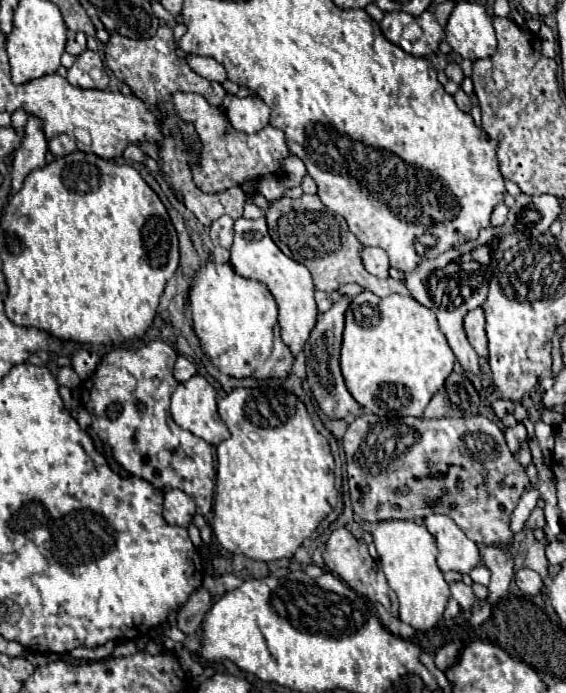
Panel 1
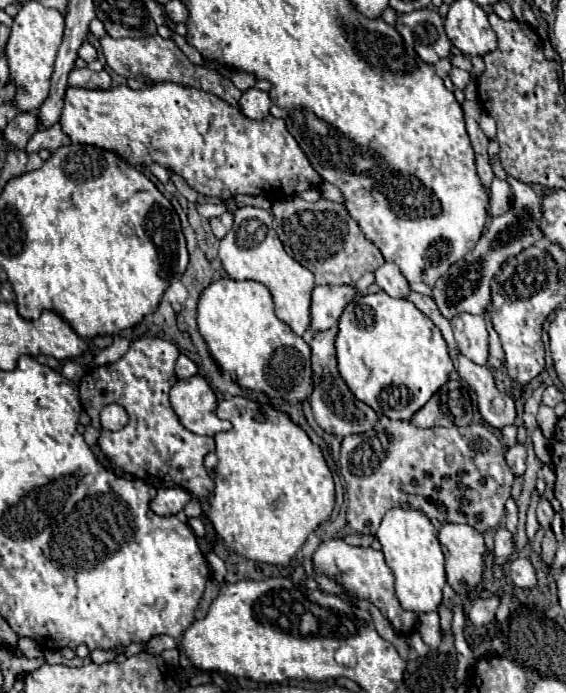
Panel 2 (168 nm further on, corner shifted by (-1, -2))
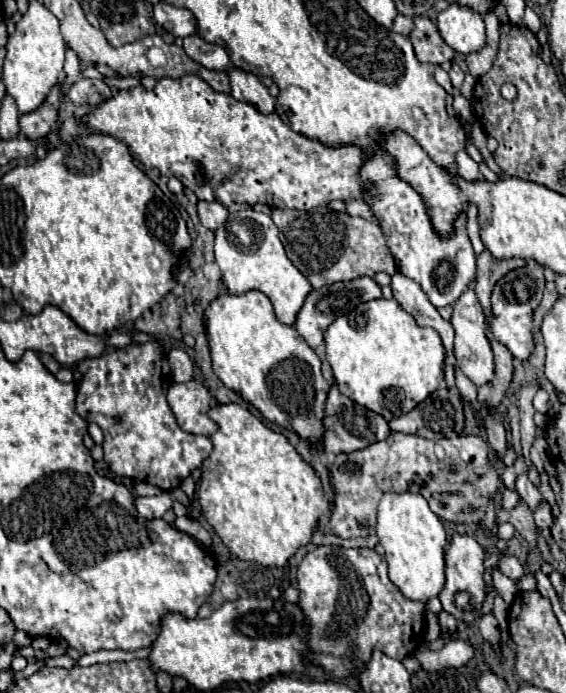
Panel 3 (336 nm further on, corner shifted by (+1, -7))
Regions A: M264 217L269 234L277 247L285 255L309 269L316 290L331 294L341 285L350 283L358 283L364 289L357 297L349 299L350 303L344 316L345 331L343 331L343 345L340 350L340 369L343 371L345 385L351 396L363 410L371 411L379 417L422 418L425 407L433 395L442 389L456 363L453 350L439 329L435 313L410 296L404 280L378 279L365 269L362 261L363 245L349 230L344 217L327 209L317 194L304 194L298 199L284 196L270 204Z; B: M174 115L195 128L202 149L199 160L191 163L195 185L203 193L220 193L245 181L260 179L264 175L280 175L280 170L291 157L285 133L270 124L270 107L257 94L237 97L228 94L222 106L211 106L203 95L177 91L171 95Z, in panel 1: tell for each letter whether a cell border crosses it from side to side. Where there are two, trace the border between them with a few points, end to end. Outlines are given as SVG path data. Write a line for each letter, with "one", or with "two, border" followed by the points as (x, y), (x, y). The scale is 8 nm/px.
A: two, border (364, 290), (370, 290), (379, 296), (394, 293), (409, 296)
B: two, border (222, 106), (224, 114), (237, 130), (250, 134), (266, 124), (270, 124)

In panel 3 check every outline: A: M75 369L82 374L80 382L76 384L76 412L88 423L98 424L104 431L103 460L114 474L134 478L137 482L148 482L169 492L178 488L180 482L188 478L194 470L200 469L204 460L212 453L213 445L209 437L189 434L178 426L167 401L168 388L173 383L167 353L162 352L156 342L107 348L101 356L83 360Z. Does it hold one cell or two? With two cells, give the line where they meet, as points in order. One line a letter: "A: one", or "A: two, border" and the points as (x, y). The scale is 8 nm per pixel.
A: one

